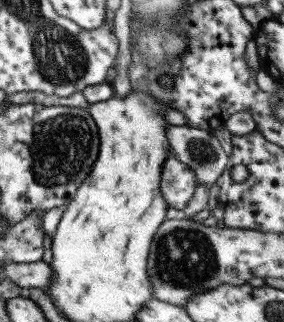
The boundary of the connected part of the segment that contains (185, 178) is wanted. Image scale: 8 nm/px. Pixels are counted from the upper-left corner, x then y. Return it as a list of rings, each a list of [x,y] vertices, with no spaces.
[[[168,147],[168,150],[170,153],[166,155],[166,161],[162,165],[160,192],[169,208],[176,208],[181,212],[198,188],[199,180],[194,170],[176,157],[172,147]]]

